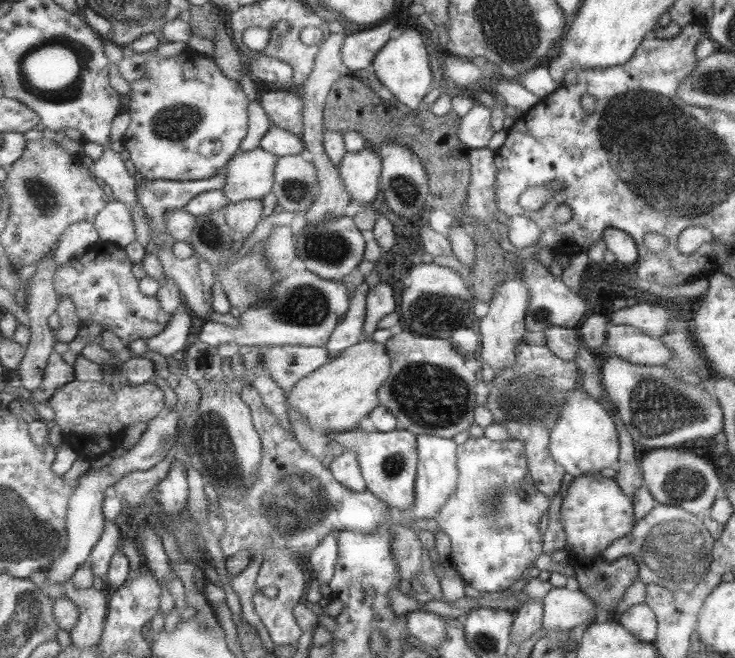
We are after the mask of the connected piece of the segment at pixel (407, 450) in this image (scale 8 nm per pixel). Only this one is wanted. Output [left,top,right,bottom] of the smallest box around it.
[323,428,417,512]

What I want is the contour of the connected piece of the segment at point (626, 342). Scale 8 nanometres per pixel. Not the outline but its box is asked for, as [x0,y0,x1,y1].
[606,323,674,365]

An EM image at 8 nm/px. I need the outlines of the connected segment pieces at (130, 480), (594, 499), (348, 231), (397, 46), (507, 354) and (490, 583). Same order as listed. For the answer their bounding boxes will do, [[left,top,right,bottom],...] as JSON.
[[114,452,176,505],[559,473,635,563],[296,215,365,280],[371,28,433,110],[481,277,530,370],[433,437,551,593]]

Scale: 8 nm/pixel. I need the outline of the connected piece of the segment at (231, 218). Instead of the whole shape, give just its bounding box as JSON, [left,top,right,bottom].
[223,199,264,240]

